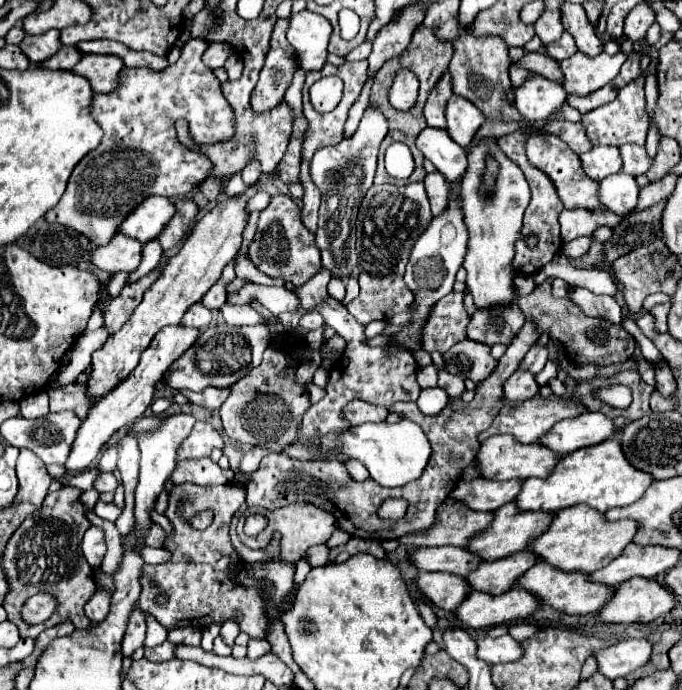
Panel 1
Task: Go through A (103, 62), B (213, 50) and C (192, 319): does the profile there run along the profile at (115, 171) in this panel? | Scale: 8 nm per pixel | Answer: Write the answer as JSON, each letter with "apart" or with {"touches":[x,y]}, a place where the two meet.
{"A":{"touches":[113,89]},"B":{"touches":[202,58]},"C":"apart"}

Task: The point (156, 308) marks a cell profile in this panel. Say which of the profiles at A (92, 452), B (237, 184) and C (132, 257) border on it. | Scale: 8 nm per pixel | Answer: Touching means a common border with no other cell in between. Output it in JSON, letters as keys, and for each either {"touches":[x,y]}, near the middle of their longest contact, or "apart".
{"A":{"touches":[138,360]},"B":{"touches":[238,196]},"C":"apart"}

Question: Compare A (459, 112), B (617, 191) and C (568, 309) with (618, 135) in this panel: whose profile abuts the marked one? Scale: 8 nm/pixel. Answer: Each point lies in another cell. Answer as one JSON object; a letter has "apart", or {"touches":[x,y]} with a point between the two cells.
{"A":"apart","B":"apart","C":"apart"}

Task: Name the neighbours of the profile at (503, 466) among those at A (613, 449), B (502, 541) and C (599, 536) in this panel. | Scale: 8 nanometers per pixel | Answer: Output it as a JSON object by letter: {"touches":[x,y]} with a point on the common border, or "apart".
{"A":{"touches":[548,474]},"B":"apart","C":"apart"}

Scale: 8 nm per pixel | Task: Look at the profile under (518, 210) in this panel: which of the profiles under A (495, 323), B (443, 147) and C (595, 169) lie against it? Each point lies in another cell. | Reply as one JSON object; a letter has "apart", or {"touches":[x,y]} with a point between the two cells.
{"A":{"touches":[497,307]},"B":{"touches":[466,168]},"C":"apart"}

